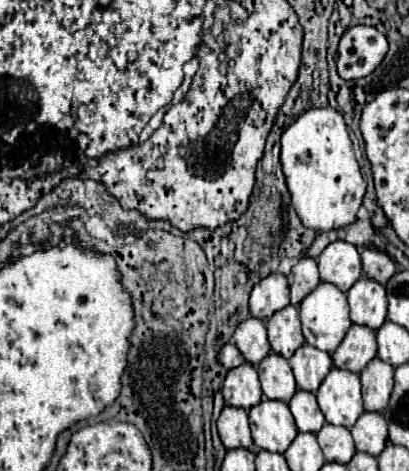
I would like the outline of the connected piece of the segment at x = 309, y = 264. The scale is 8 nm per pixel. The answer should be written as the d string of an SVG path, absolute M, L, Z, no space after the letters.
M300 258L300 262L288 274L288 288L290 288L290 304L298 306L308 292L314 292L320 284L318 266L314 258Z

